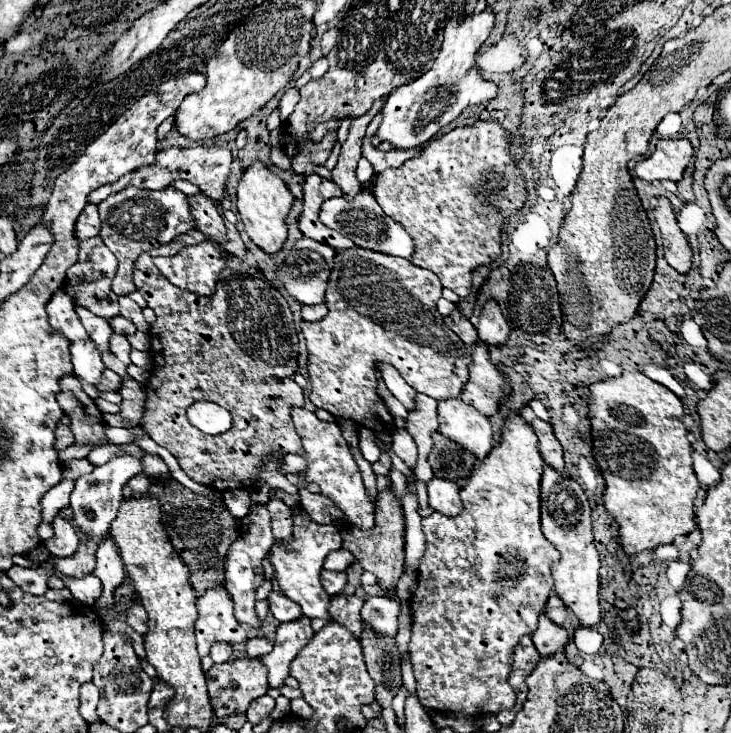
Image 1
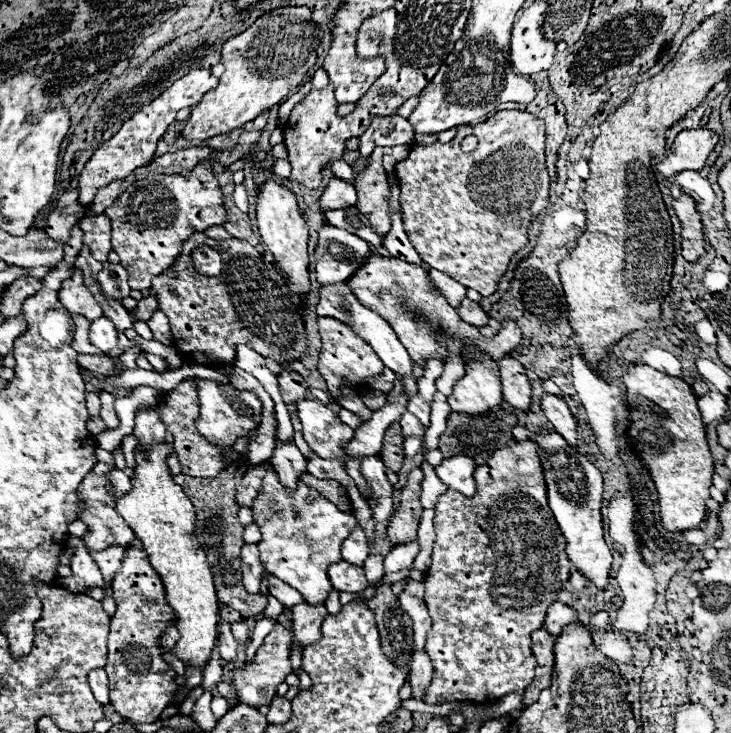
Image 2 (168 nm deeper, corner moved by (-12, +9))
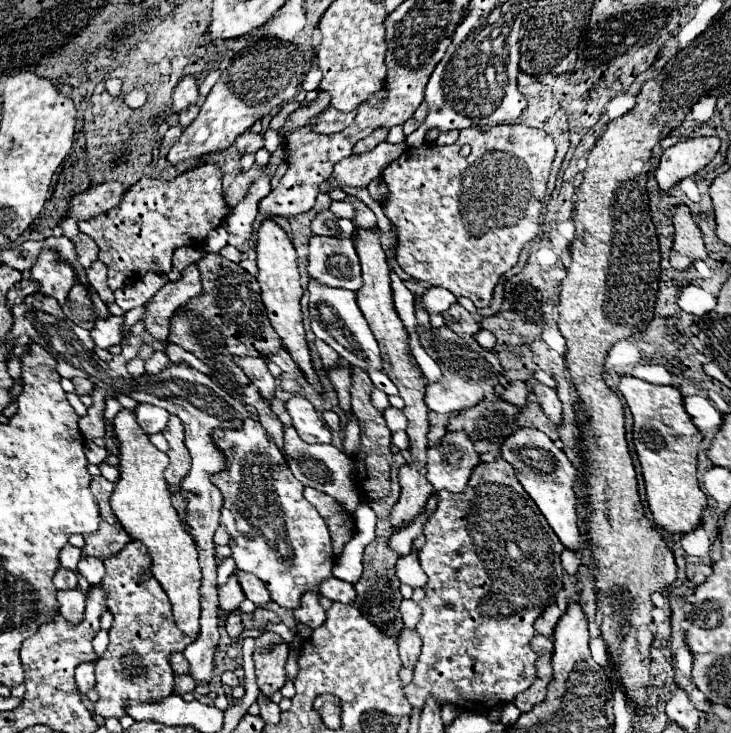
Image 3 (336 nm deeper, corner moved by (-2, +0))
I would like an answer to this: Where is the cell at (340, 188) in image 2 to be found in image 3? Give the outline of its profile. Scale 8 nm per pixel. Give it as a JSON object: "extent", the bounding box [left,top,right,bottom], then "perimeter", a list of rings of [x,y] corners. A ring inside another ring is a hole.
{"extent":[330,200,356,220],"perimeter":[[[344,200],[344,202],[332,202],[330,204],[330,210],[338,216],[338,218],[348,218],[348,220],[354,220],[356,216],[356,208],[350,200]]]}

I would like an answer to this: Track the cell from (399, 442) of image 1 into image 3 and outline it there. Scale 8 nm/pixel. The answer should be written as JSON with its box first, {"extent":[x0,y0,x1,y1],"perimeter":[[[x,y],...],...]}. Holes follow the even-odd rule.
{"extent":[384,406,406,432],"perimeter":[[[388,406],[386,410],[384,410],[384,418],[386,418],[386,424],[388,424],[388,428],[394,432],[394,430],[404,430],[406,428],[406,416],[404,416],[404,412],[402,410],[398,410],[398,408],[394,408],[394,406]]]}

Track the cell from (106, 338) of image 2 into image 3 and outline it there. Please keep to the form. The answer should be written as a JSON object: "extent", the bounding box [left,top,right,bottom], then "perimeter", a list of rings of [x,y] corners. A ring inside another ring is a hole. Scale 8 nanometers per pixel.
{"extent":[92,316,124,348],"perimeter":[[[108,316],[108,318],[100,318],[98,324],[94,326],[92,340],[96,342],[96,346],[100,348],[110,348],[114,344],[122,344],[124,342],[124,318],[122,316]]]}

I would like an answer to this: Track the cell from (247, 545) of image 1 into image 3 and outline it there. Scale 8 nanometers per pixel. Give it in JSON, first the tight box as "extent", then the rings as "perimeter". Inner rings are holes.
{"extent":[218,576,246,614],"perimeter":[[[230,576],[228,582],[218,590],[218,598],[220,598],[220,608],[222,608],[224,614],[230,614],[230,612],[234,612],[240,606],[240,602],[246,596],[242,596],[236,576]]]}

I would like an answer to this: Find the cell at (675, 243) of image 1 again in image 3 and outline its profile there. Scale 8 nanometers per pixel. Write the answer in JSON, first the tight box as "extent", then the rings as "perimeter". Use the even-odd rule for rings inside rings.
{"extent":[670,204,706,270],"perimeter":[[[680,204],[676,208],[672,224],[676,234],[674,234],[674,246],[670,252],[670,264],[676,270],[686,270],[692,266],[694,260],[704,260],[706,248],[702,242],[702,234],[696,222],[692,220],[688,206]]]}

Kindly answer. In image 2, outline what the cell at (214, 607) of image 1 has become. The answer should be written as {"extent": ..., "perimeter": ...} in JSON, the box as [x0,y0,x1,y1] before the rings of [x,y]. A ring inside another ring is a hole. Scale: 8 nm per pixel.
{"extent":[218,619,238,661],"perimeter":[[[220,619],[218,623],[218,651],[220,651],[220,657],[224,657],[226,661],[236,659],[236,653],[238,653],[238,643],[230,633],[230,623],[224,619]]]}

